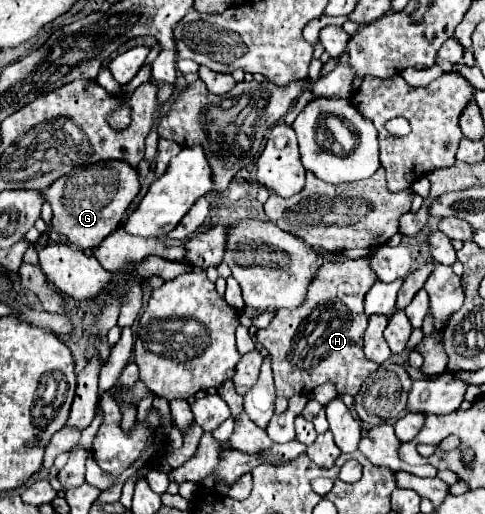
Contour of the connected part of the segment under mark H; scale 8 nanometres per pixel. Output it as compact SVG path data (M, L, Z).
M327 255L315 273L305 301L295 309L279 309L267 329L257 331L259 343L271 353L277 397L311 393L317 385L333 381L339 395L357 395L363 379L381 365L363 355L363 333L367 315L363 311L365 293L377 281L367 259L337 259Z

